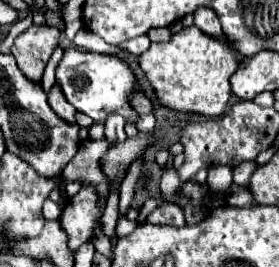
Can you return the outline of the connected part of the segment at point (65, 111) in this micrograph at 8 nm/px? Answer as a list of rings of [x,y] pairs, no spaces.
[[[54,83],[54,87],[50,89],[50,93],[48,93],[48,101],[50,101],[52,109],[54,109],[60,117],[64,117],[66,121],[74,121],[74,113],[76,113],[76,109],[66,101],[66,97],[64,97],[64,93],[62,93],[62,89],[60,89],[58,83]]]

